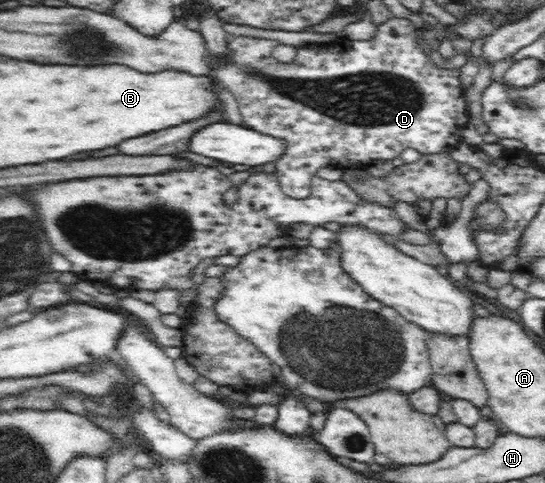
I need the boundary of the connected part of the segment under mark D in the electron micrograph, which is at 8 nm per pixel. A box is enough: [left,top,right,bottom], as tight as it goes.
[208,17,469,199]

